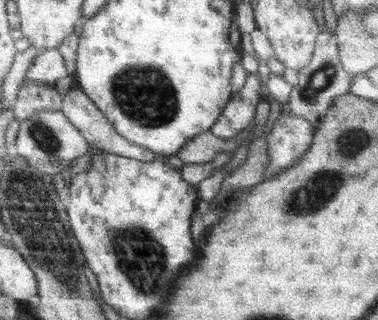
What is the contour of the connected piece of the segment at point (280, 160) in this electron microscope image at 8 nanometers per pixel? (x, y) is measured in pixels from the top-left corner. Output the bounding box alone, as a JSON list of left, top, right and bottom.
[265,115,315,174]

